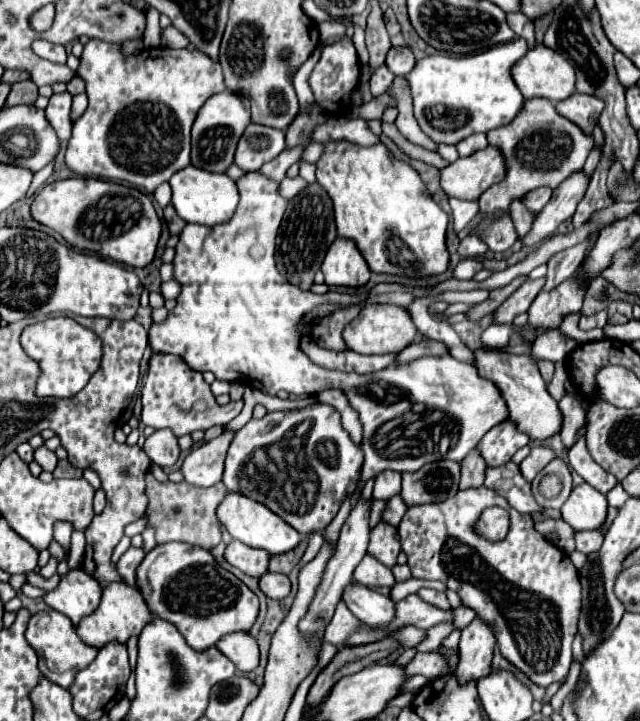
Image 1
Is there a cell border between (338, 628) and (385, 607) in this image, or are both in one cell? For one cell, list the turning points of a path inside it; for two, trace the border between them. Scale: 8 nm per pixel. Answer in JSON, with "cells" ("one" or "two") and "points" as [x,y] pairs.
{"cells":"two","points":[[343,599],[351,613],[357,616],[359,621],[365,622],[372,629]]}

